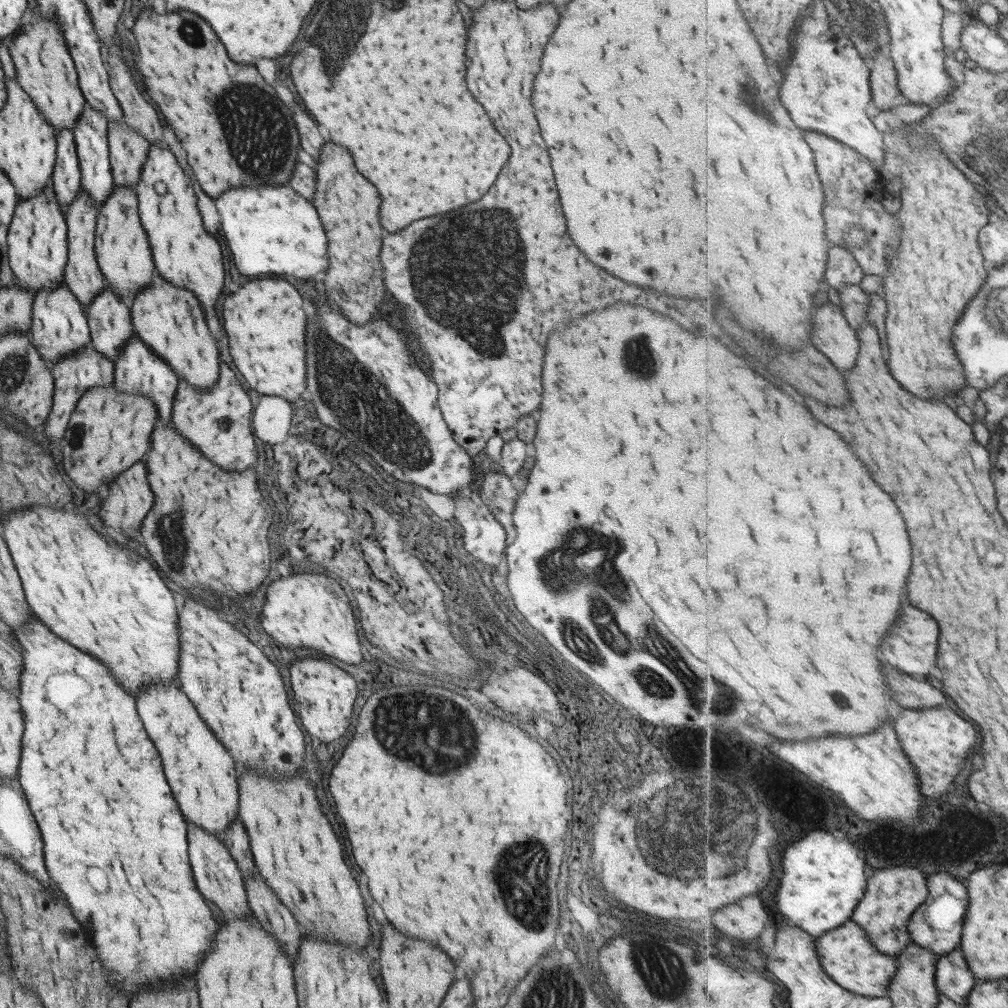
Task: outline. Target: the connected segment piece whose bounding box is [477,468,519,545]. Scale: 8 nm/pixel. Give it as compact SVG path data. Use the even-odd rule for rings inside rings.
M493 468L484 474L484 479L478 484L477 490L492 511L495 520L506 528L507 544L512 544L517 533L512 521L512 513L519 493L512 485L509 476Z

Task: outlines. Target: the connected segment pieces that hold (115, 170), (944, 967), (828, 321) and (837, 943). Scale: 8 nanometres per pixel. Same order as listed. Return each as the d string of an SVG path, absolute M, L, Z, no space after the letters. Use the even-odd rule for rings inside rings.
M121 120L109 121L108 145L113 186L134 187L139 181L151 144Z
M959 946L949 955L941 957L939 962L939 989L960 1004L967 1005L975 986L981 981L966 960L966 954Z
M826 302L815 312L816 346L828 354L834 364L842 370L852 370L858 362L861 340L857 331L847 319L843 307Z
M848 922L840 930L832 930L832 934L820 938L818 946L824 968L845 989L869 997L889 996L888 993L899 969L899 957L882 954L872 942L872 938L868 938L868 932L862 926L858 926L856 922Z

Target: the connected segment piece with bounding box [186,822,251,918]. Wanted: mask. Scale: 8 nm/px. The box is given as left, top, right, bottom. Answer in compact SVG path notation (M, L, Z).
M186 823L190 864L192 864L194 882L200 890L200 894L214 902L225 914L225 918L243 918L243 916L251 914L242 873L237 869L238 865L233 861L220 836L208 834L194 823Z

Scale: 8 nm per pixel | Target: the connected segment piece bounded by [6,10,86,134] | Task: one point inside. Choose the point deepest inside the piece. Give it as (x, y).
(45, 70)

